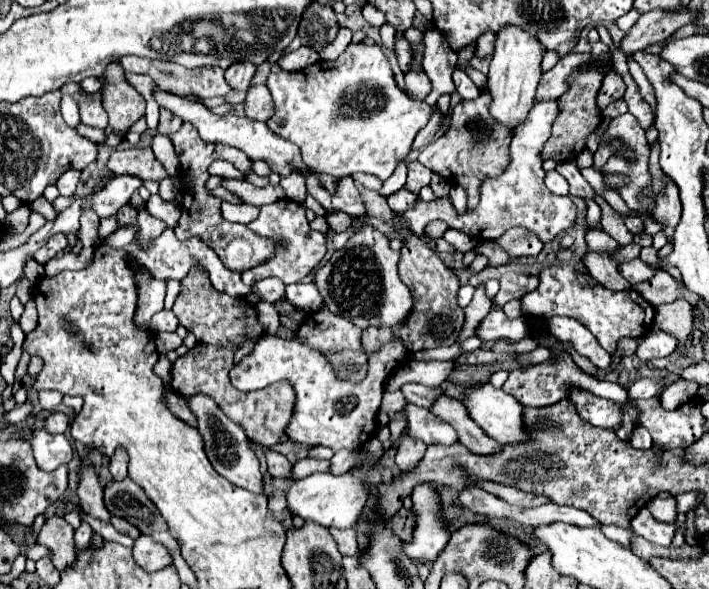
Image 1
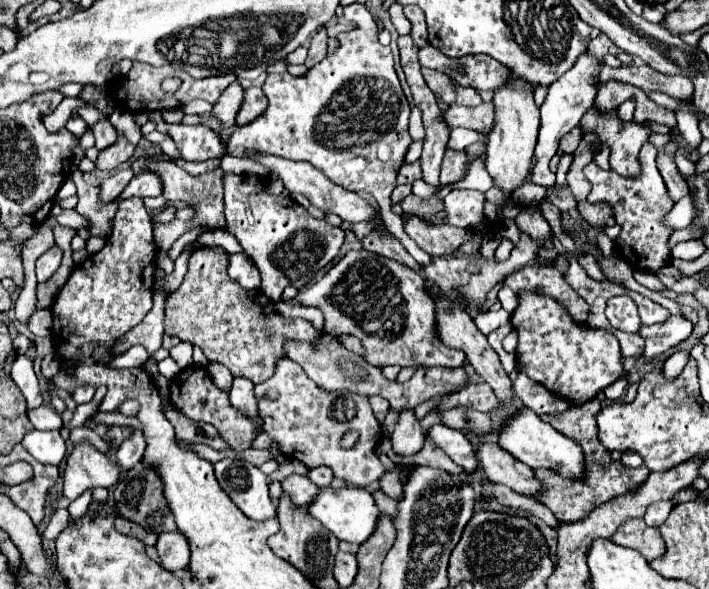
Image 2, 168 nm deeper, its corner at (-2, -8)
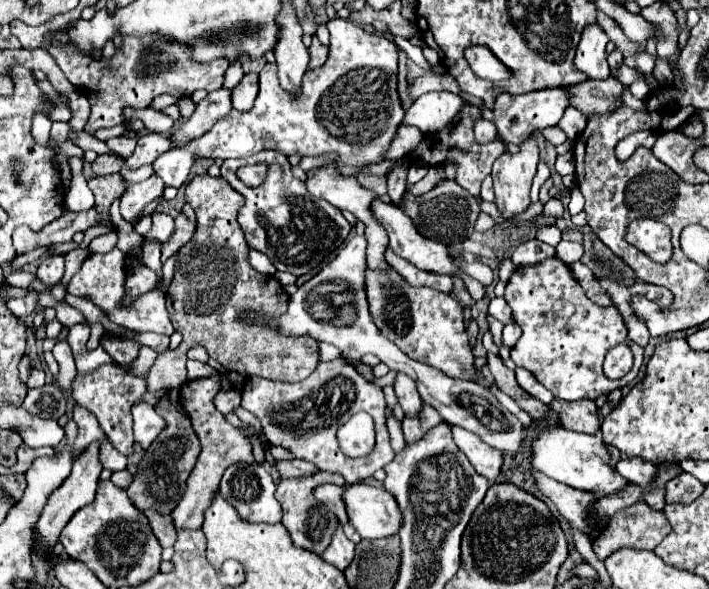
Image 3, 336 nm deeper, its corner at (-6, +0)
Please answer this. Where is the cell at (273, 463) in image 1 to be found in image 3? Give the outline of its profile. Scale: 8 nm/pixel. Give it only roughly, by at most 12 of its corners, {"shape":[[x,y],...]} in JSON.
{"shape":[[323,483],[313,489],[321,501],[337,515],[341,525],[347,523],[341,501],[343,487]]}

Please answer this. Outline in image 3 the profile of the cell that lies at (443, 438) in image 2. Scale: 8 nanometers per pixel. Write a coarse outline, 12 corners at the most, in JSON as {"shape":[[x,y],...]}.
{"shape":[[451,425],[453,439],[475,467],[495,481],[503,453],[475,433]]}

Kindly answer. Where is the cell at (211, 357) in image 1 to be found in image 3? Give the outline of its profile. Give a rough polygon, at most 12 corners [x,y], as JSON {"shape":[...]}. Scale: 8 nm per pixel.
{"shape":[[219,377],[181,385],[201,441],[177,531],[201,529],[225,469],[253,461],[249,437],[213,403]]}

